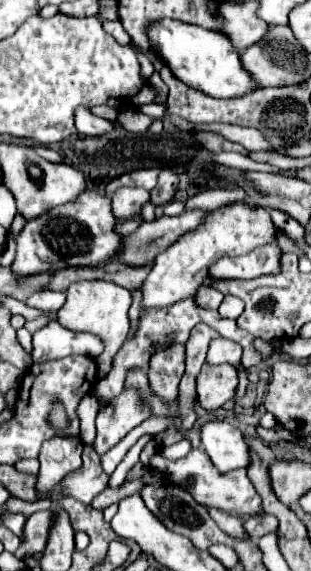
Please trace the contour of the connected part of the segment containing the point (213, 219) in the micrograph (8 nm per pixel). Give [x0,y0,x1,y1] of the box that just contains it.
[140,200,274,310]

